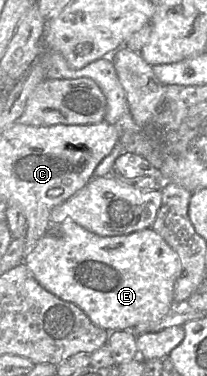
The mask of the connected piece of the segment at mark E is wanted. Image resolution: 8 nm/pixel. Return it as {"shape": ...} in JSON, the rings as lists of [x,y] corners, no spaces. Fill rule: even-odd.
{"shape":[[[65,221],[57,226],[56,233],[47,233],[39,239],[36,245],[26,254],[24,263],[32,272],[37,282],[48,292],[58,298],[71,302],[78,306],[96,326],[112,332],[115,330],[133,329],[139,324],[154,324],[163,319],[173,310],[174,287],[181,272],[181,263],[178,254],[168,245],[168,243],[151,227],[136,232],[119,236],[99,236],[88,231],[73,221]]]}

